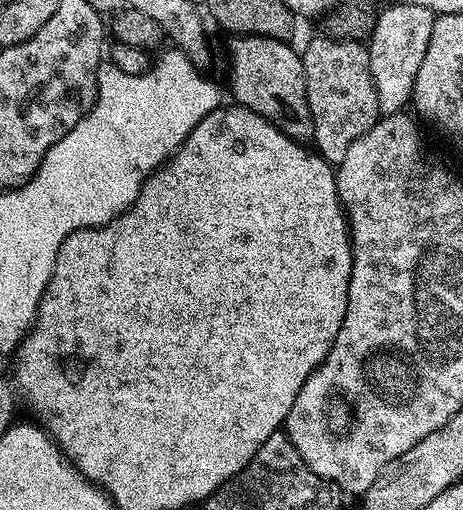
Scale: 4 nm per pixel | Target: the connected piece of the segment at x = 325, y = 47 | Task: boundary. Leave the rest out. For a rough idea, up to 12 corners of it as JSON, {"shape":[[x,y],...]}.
{"shape":[[367,46],[302,51],[311,142],[327,163],[381,118]]}

